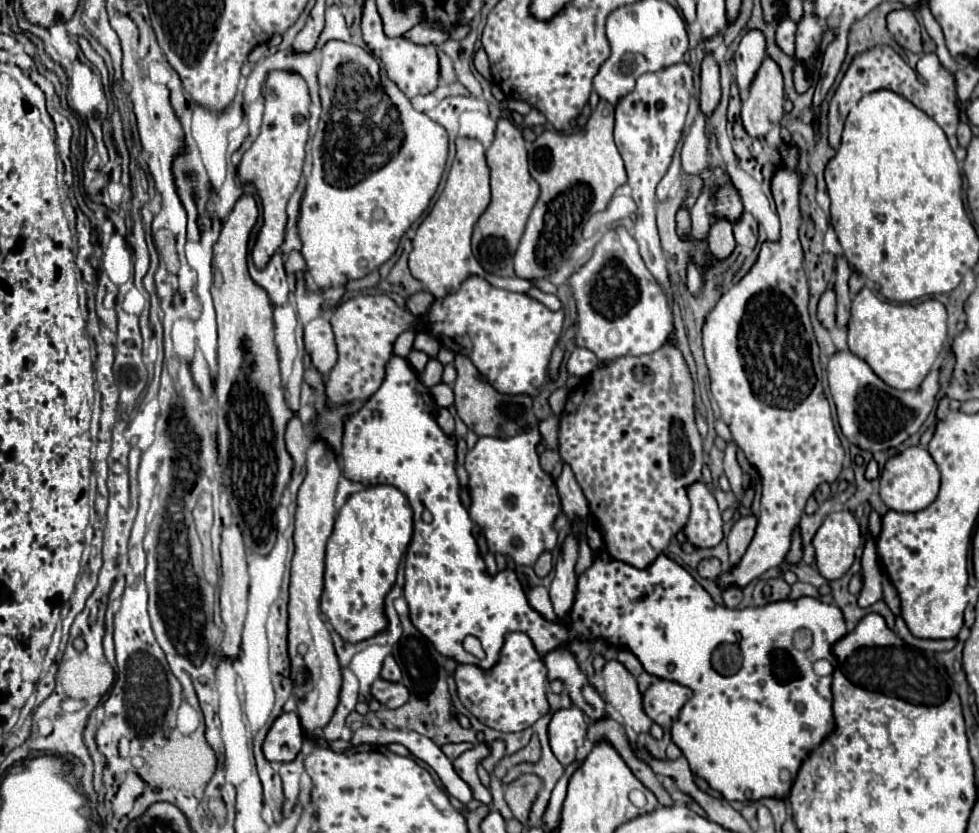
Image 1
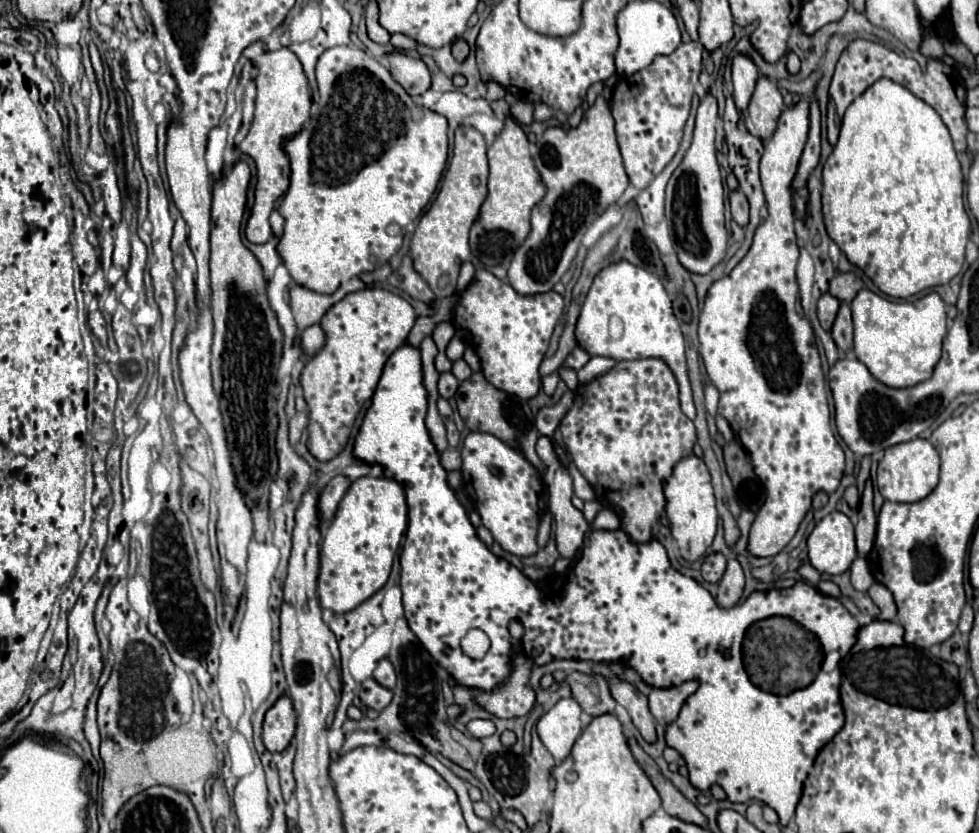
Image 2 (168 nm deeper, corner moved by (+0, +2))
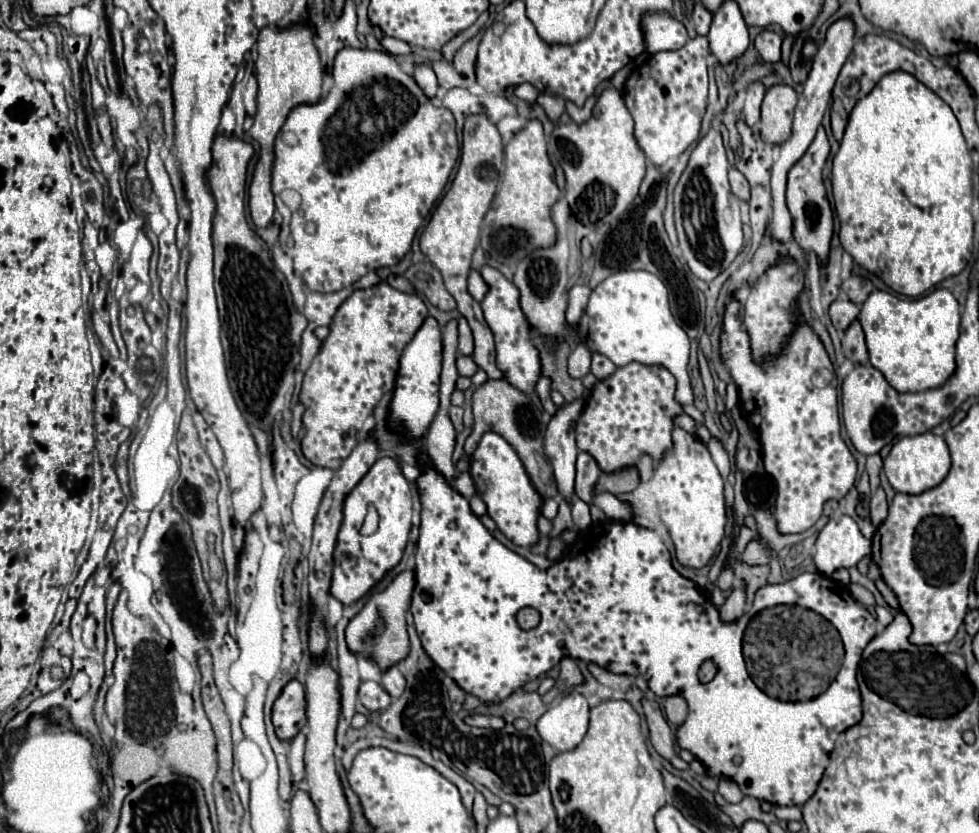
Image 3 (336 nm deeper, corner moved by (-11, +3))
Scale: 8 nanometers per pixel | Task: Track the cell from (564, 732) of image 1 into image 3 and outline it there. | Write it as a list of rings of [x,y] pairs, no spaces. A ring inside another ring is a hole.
[[[569,692],[559,704],[547,708],[537,722],[539,736],[557,752],[575,748],[583,740],[589,724],[589,704],[579,692]]]

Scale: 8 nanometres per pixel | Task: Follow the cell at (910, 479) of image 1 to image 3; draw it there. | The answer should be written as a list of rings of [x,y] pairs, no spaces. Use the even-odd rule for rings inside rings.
[[[925,432],[917,436],[903,436],[891,448],[883,464],[885,476],[889,484],[893,486],[893,490],[905,492],[905,494],[919,494],[919,492],[925,492],[927,488],[935,488],[937,484],[943,482],[949,468],[951,468],[951,458],[949,458],[949,448],[945,444],[945,438],[935,436],[933,432]]]

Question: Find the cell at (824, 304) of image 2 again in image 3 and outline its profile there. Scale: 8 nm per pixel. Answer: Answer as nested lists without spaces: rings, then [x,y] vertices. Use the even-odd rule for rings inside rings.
[[[835,300],[829,308],[829,316],[831,316],[831,322],[835,326],[835,330],[839,334],[843,334],[851,322],[857,320],[859,316],[859,306],[855,306],[853,302],[849,300]]]

